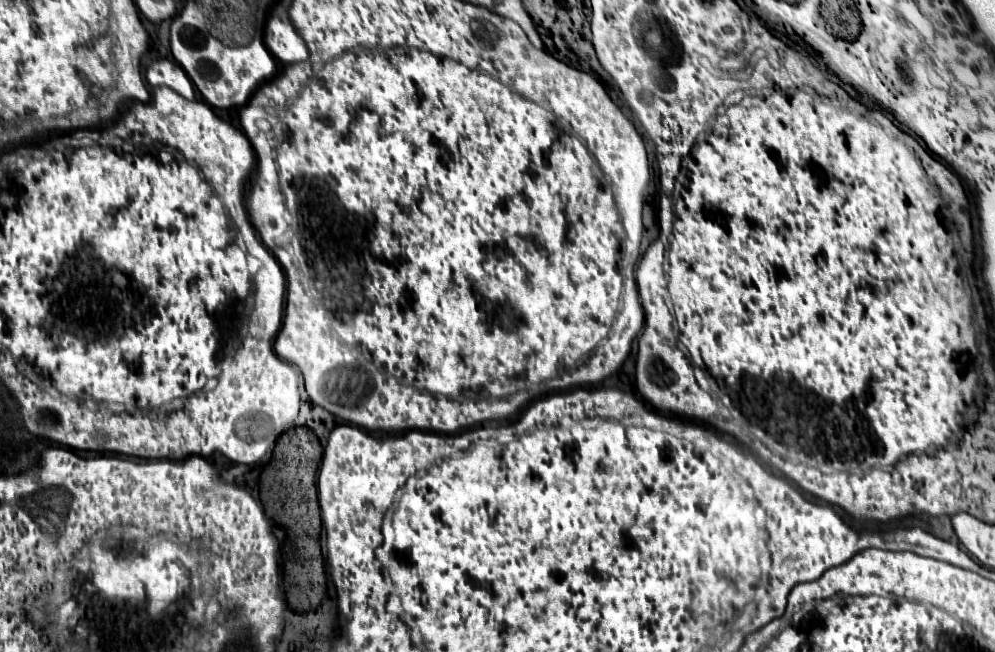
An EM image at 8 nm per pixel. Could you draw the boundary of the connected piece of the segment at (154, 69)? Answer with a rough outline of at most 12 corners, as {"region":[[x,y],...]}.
{"region":[[168,59],[154,61],[146,71],[152,87],[194,99],[192,81]]}

